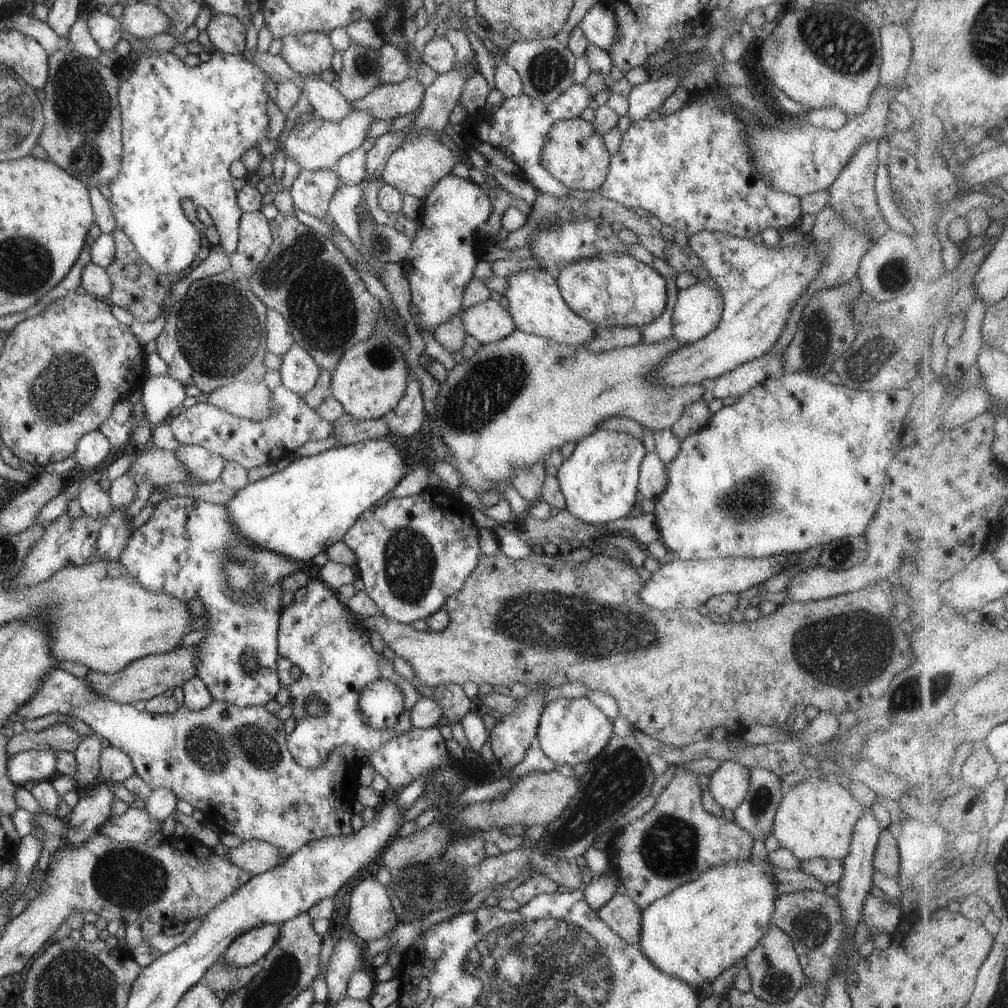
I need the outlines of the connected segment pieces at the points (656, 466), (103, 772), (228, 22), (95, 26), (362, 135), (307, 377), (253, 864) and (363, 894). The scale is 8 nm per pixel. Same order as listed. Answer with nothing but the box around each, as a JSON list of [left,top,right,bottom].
[[638,451,668,501],[99,745,135,782],[206,13,247,54],[87,10,123,50],[284,109,375,171],[279,342,320,395],[226,839,285,875],[348,878,399,943]]

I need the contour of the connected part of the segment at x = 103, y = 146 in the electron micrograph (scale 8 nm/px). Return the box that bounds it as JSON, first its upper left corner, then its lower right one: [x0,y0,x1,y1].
[38,49,122,186]

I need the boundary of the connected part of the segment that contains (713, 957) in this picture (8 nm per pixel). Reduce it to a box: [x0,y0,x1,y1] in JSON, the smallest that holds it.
[640,856,779,989]

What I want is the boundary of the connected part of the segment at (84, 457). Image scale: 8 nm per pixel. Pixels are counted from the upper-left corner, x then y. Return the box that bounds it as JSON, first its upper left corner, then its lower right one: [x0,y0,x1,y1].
[73,430,114,472]

